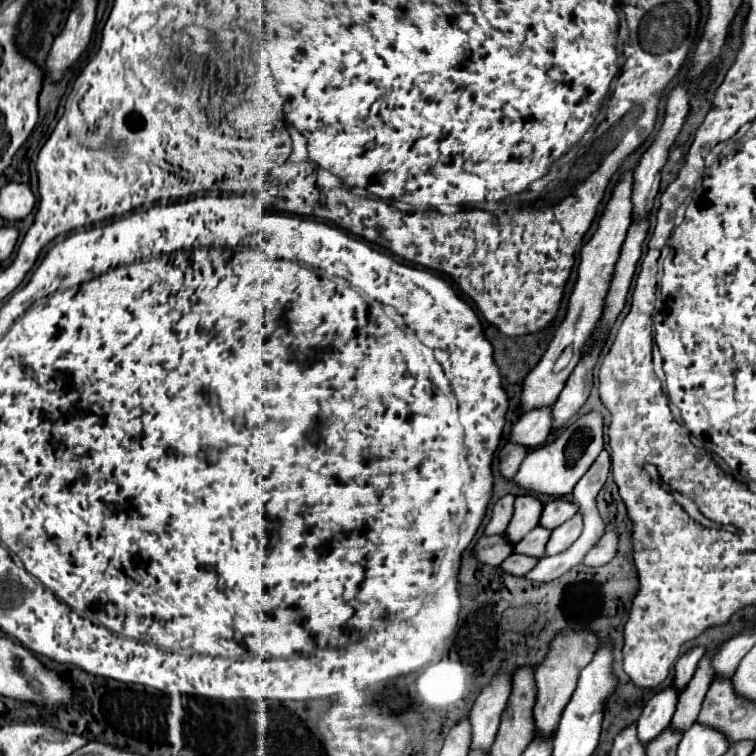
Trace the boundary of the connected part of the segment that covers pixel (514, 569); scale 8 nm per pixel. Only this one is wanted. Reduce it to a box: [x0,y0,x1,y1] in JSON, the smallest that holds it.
[500,555,536,575]

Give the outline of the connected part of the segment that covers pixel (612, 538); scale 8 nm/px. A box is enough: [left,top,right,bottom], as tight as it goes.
[584,533,618,567]

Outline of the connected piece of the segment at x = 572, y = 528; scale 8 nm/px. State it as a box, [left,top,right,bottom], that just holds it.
[546,513,582,555]

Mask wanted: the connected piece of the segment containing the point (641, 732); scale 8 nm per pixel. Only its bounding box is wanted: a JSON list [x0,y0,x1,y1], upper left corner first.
[636,687,678,747]

